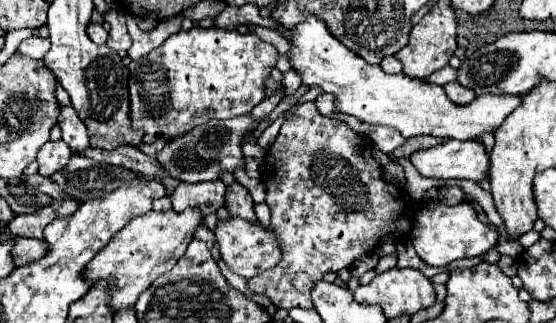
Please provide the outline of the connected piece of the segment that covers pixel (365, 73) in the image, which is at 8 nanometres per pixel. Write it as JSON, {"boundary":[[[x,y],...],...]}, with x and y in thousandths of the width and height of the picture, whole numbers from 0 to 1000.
{"boundary":[[[568,50],[550,56],[550,80],[525,93],[525,211],[543,235],[547,260],[576,266],[583,285],[604,297],[604,334],[619,353],[633,353],[662,384],[691,384],[712,396],[727,427],[752,415],[777,415],[791,427],[849,433],[874,409],[896,402],[906,365],[935,328],[939,297],[888,297],[871,291],[853,303],[842,328],[824,328],[806,310],[795,266],[734,241],[730,229],[691,229],[683,204],[655,192],[644,167],[615,142]]]}

